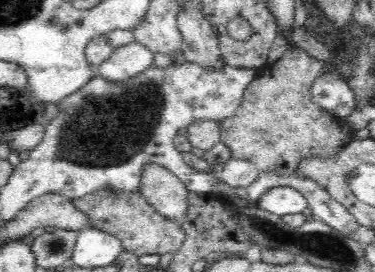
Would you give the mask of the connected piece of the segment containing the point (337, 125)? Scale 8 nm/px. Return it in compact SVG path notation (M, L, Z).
M293 44L288 45L283 57L275 62L267 62L259 68L257 78L249 84L243 102L233 116L223 119L221 141L231 147L231 156L251 161L259 172L277 172L279 176L299 174L297 167L300 160L310 156L336 155L349 141L353 140L353 132L344 119L329 115L311 102L310 88L313 81L325 71L325 62L307 54L307 50Z

